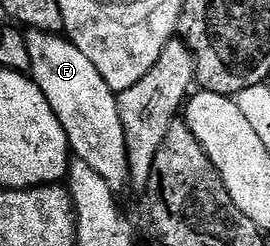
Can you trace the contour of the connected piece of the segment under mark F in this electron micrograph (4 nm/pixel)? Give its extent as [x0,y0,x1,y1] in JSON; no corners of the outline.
[26,29,131,191]

